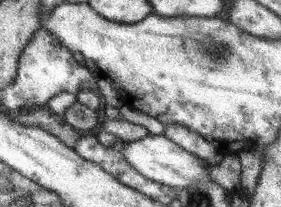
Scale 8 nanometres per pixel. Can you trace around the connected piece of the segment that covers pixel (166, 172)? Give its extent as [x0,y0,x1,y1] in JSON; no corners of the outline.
[120,134,211,190]

